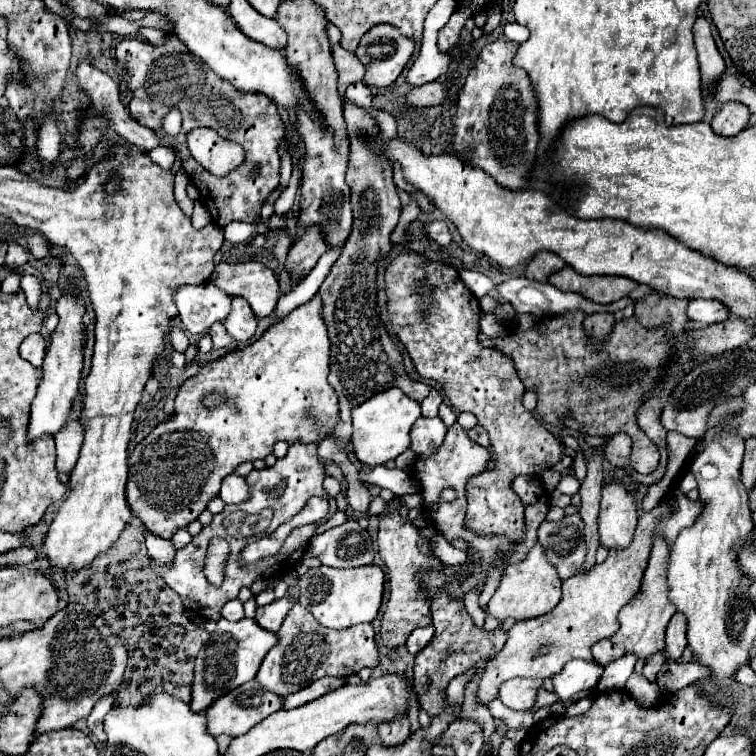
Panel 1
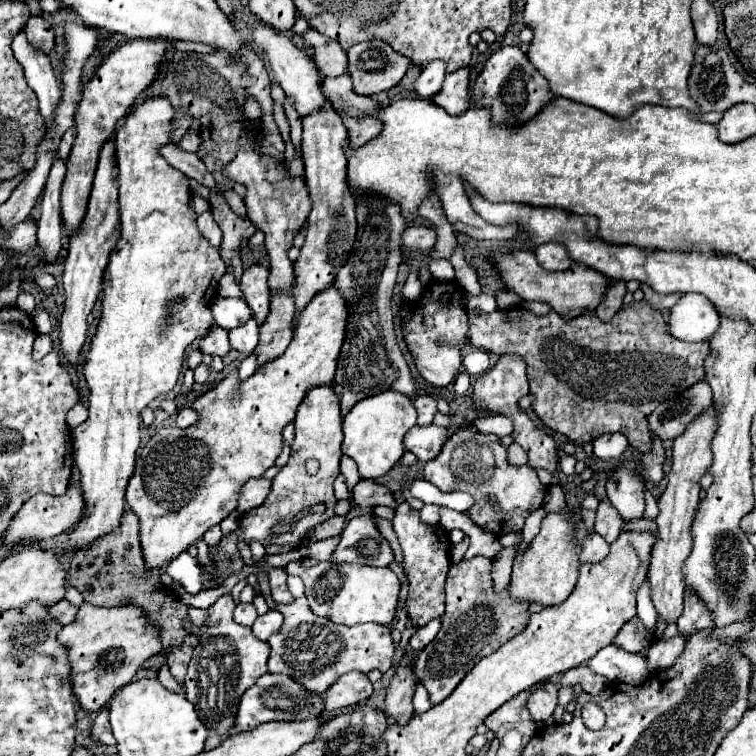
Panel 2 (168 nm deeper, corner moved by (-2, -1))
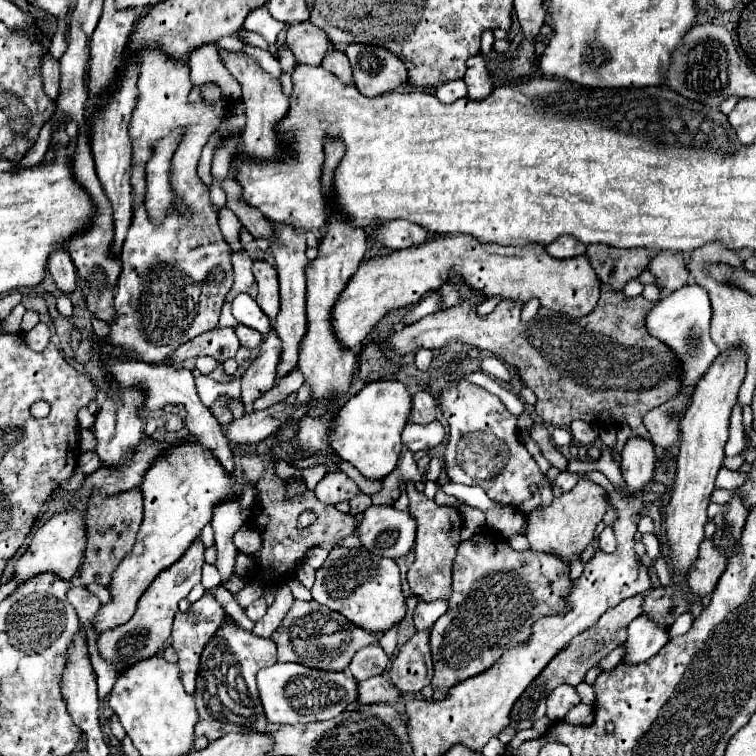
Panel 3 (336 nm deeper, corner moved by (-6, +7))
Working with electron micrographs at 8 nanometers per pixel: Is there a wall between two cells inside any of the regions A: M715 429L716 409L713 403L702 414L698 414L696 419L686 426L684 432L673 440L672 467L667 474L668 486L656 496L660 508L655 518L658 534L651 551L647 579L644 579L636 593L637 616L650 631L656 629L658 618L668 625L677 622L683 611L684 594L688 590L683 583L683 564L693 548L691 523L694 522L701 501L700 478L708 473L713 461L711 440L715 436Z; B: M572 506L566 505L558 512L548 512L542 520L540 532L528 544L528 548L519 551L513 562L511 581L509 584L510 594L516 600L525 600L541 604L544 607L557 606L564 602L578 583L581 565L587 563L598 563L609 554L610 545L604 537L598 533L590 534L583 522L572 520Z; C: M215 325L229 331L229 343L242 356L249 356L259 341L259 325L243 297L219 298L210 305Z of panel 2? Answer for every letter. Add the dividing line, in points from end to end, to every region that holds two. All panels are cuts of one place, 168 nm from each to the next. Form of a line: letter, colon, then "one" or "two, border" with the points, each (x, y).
A: two, border (647, 579), (650, 586), (651, 602), (659, 617)
B: two, border (577, 523), (574, 537), (578, 541), (577, 554), (581, 564)
C: two, border (252, 317), (243, 324), (228, 330)

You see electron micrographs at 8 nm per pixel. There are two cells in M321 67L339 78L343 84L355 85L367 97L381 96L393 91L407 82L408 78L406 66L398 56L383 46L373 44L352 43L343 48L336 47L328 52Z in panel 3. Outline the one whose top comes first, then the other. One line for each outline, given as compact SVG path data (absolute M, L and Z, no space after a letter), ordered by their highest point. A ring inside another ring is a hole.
M360 43L343 48L352 68L353 85L364 96L381 96L407 82L404 62L387 48Z
M336 47L328 52L321 67L326 69L327 72L331 72L335 78L339 78L343 84L353 85L353 72L344 48Z

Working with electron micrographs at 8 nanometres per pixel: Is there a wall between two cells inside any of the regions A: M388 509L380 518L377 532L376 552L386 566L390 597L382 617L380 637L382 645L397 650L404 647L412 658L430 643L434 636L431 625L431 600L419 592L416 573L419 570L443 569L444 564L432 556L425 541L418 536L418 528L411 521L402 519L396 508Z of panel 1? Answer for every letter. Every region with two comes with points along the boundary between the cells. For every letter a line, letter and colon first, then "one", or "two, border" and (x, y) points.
A: two, border (430, 624), (416, 628), (407, 637), (404, 646)

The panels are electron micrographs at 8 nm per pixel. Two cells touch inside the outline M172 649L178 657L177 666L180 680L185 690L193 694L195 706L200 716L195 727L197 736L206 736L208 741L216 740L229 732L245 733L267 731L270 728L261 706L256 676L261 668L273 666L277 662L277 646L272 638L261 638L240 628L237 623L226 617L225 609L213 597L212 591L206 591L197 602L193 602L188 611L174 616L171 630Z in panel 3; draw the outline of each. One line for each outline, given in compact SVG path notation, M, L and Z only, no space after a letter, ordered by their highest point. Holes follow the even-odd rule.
M206 591L197 602L193 602L188 611L178 613L174 616L171 630L172 649L176 651L178 657L177 666L180 673L180 680L185 690L189 694L194 694L196 685L196 675L199 669L200 656L206 643L210 641L210 637L225 620L225 609L213 597L212 591Z
M225 618L200 656L193 694L200 716L195 727L197 736L206 736L208 741L213 741L229 732L269 730L270 724L259 700L256 676L261 668L273 666L276 662L277 646L271 637L258 637Z

